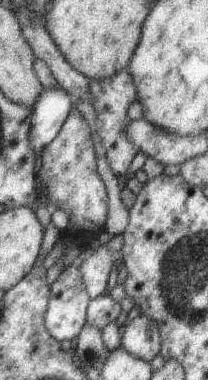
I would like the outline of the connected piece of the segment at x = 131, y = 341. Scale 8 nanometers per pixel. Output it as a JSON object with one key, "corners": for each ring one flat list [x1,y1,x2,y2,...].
{"corners":[[144,314,137,315,122,328,121,346,136,357,151,362,162,347,157,323]]}

